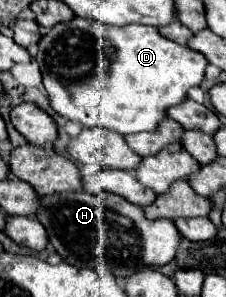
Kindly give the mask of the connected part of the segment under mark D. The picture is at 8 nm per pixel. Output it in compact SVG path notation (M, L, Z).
M76 17L68 23L58 23L50 31L42 33L38 53L34 57L40 65L44 87L50 95L50 103L62 117L80 123L82 127L106 127L120 135L130 133L156 133L160 123L166 119L168 109L184 103L188 89L202 83L208 61L202 53L182 47L160 35L158 29L148 25L126 25L112 27L92 19Z

